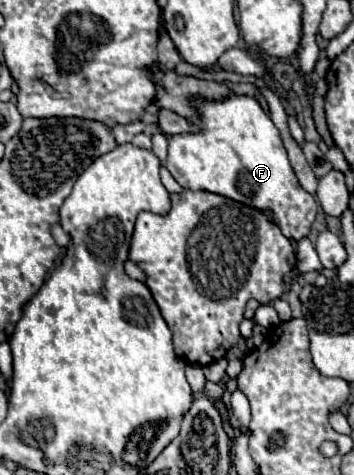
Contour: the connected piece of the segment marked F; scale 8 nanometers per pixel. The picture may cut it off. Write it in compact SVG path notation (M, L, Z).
M234 96L222 102L196 98L192 106L200 112L200 132L168 138L166 168L174 180L186 190L214 192L268 214L286 238L296 242L308 238L318 212L316 200L300 186L280 134L258 100L250 96Z

